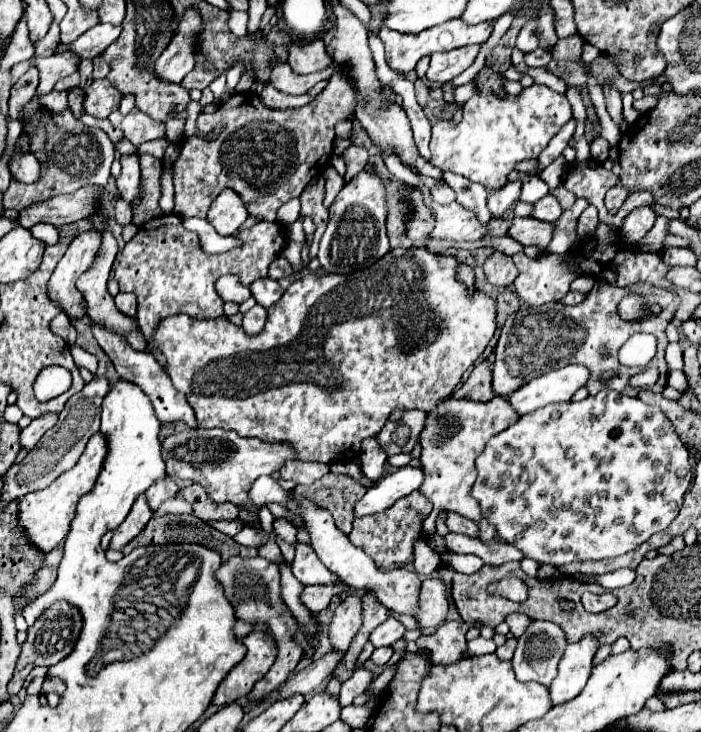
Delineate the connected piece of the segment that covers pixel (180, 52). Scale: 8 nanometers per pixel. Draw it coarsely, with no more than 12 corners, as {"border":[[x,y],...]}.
{"border":[[188,10],[180,32],[154,64],[162,82],[194,68],[200,14]]}

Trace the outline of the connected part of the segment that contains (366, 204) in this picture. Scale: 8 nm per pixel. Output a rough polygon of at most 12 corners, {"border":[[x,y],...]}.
{"border":[[362,170],[338,192],[318,260],[352,274],[388,250],[386,188]]}

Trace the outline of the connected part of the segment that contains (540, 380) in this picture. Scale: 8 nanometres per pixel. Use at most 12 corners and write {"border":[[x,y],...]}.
{"border":[[584,366],[530,380],[508,400],[518,416],[570,400],[586,384]]}

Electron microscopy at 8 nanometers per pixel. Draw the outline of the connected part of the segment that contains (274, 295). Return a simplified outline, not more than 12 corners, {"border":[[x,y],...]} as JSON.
{"border":[[260,278],[250,290],[264,308],[276,304],[284,288],[276,280]]}

